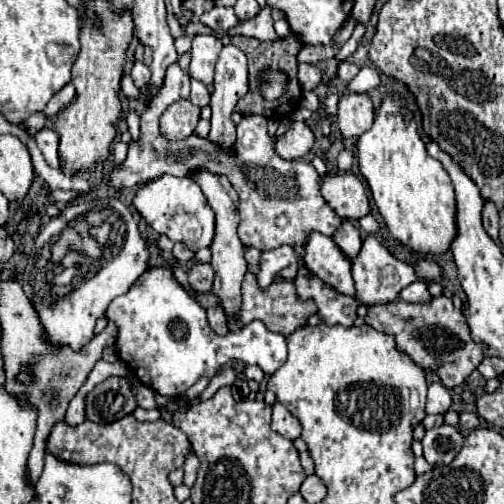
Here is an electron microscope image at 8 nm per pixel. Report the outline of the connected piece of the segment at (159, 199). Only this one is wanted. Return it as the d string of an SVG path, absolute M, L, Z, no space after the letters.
M166 174L144 184L144 188L140 188L134 196L134 206L158 234L166 234L172 242L184 242L192 252L212 244L214 212L200 186L186 176L178 178Z

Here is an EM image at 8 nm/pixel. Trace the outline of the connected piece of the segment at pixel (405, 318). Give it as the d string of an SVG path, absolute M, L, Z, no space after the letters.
M438 296L428 304L408 304L404 300L392 304L372 304L368 306L368 316L364 320L374 330L394 334L398 348L422 368L434 370L446 388L462 384L486 358L484 344L476 344L470 336L466 316L456 310L452 300L446 296Z

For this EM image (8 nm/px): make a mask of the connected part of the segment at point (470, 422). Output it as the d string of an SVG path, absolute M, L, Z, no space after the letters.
M474 412L460 414L460 426L458 426L460 430L474 430L478 424L480 424L480 420L478 420L478 416Z

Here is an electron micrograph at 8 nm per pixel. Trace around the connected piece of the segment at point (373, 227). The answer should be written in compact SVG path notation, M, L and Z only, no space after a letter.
M368 214L364 218L361 218L358 221L358 224L362 230L364 230L368 234L376 234L380 229L380 224L376 219Z

